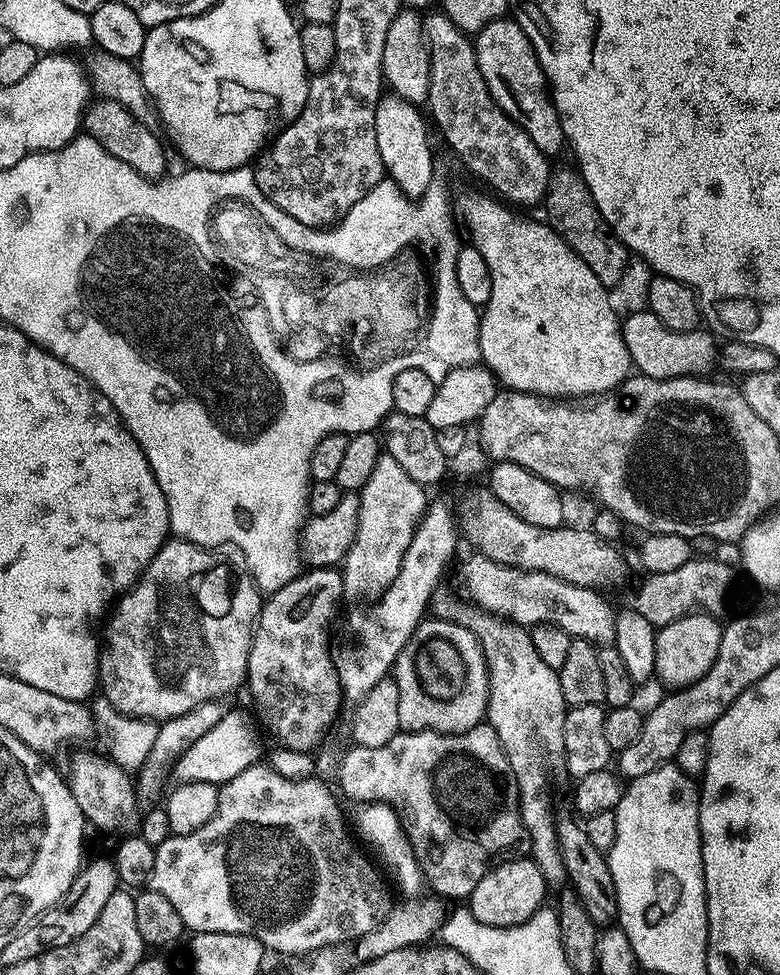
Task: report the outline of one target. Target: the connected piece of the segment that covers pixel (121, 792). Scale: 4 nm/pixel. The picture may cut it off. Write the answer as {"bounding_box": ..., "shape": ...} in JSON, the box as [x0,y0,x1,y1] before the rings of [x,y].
{"bounding_box":[70,756,142,834],"shape":[[[82,756],[74,766],[74,776],[70,778],[70,787],[85,821],[104,832],[128,834],[137,827],[142,815],[136,809],[137,785],[133,777],[123,772],[111,758],[102,756]]]}

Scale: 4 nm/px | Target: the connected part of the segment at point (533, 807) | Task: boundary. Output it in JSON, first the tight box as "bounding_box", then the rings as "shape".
{"bounding_box":[467,610,566,885],"shape":[[[479,610],[473,611],[472,621],[467,621],[469,628],[478,638],[478,642],[484,651],[484,657],[488,662],[488,679],[490,691],[488,694],[487,723],[498,734],[504,752],[510,758],[510,766],[516,775],[517,790],[520,792],[520,813],[524,819],[528,833],[532,838],[531,859],[536,861],[542,870],[545,881],[563,885],[566,880],[564,863],[560,846],[556,842],[556,817],[554,804],[548,801],[548,772],[544,769],[544,755],[547,752],[563,753],[562,726],[566,705],[562,698],[562,686],[557,669],[546,666],[542,658],[538,658],[538,650],[534,650],[531,631],[527,627],[514,624],[511,621],[498,619],[491,614],[485,614]]]}

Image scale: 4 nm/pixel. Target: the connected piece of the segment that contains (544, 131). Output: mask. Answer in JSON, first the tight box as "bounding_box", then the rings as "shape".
{"bounding_box":[474,18,565,158],"shape":[[[511,18],[495,20],[481,32],[475,33],[474,43],[478,70],[482,70],[482,78],[486,78],[486,86],[494,102],[502,106],[502,110],[519,128],[526,130],[530,142],[534,142],[544,156],[555,158],[560,151],[565,151],[562,122],[552,101],[548,79],[544,77],[530,38],[526,38],[516,21]]]}

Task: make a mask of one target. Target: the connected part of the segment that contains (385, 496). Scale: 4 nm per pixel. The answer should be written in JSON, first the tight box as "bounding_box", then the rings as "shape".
{"bounding_box":[342,454,430,601],"shape":[[[381,454],[374,466],[374,474],[366,478],[358,493],[358,530],[342,565],[344,594],[349,601],[361,601],[358,599],[362,596],[378,598],[390,582],[394,582],[416,527],[430,503],[430,496],[424,492],[427,492],[425,485],[414,482],[392,456]]]}

